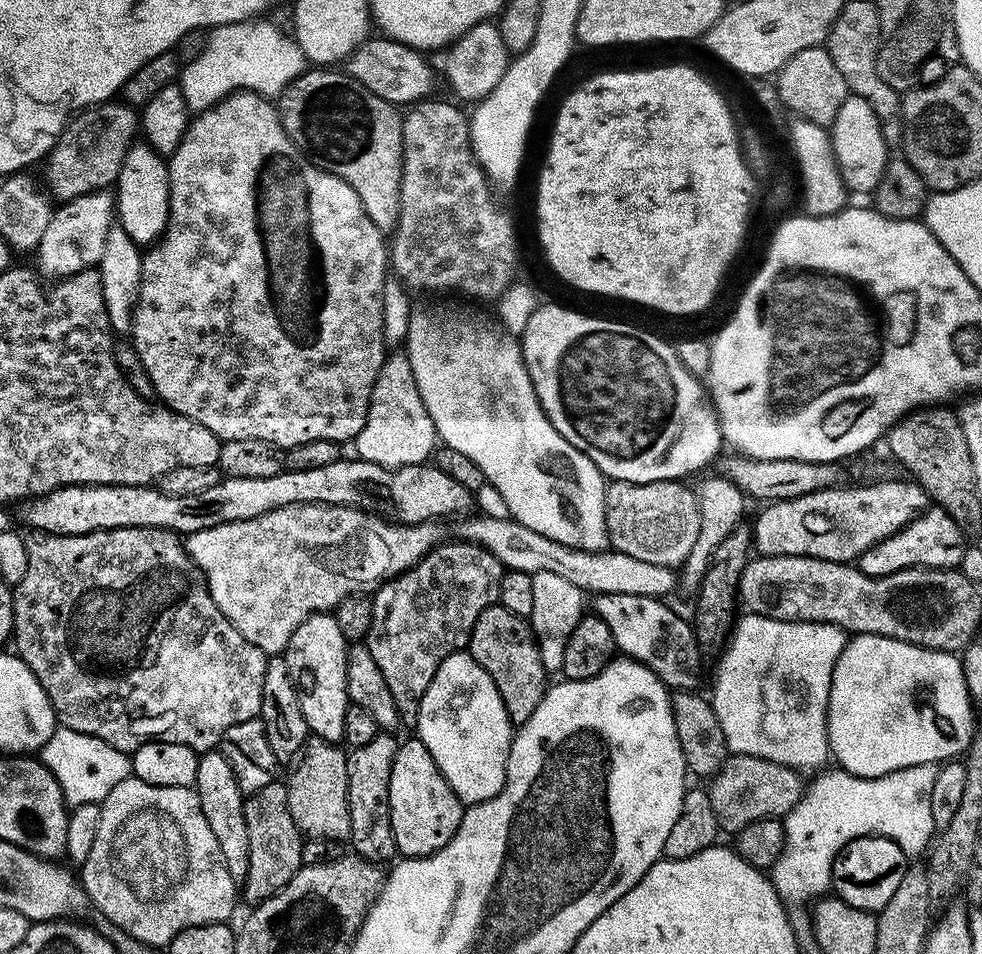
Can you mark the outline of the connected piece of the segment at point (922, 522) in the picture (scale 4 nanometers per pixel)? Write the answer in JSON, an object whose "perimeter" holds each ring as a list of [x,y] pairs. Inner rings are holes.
{"perimeter":[[[932,506],[890,538],[870,546],[860,555],[858,566],[871,576],[885,576],[907,568],[956,568],[966,549],[964,536],[965,529],[945,508]]]}

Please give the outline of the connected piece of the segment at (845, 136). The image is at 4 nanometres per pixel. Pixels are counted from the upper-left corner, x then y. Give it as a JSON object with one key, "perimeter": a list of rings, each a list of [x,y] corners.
{"perimeter":[[[848,95],[846,102],[842,102],[842,110],[838,110],[838,118],[834,118],[830,126],[830,135],[836,163],[841,167],[840,173],[844,179],[844,187],[852,194],[874,193],[887,168],[890,149],[884,140],[880,120],[874,114],[874,110],[870,110],[870,102]]]}

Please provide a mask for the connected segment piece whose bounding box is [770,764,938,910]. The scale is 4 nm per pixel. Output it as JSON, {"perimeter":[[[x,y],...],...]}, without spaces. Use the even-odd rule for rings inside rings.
{"perimeter":[[[919,764],[909,768],[899,768],[884,776],[866,778],[855,776],[843,770],[828,772],[824,770],[813,784],[804,790],[804,797],[783,817],[784,845],[778,862],[770,869],[770,879],[777,894],[789,909],[795,910],[803,904],[811,905],[817,898],[823,897],[832,886],[832,867],[834,858],[854,838],[863,836],[885,836],[890,838],[905,854],[905,857],[923,857],[933,843],[934,818],[930,814],[930,794],[934,791],[934,778],[938,778],[935,764]]]}

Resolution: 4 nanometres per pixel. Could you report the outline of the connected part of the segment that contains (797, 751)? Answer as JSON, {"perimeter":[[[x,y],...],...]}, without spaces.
{"perimeter":[[[744,614],[737,619],[730,639],[719,653],[716,685],[710,691],[712,709],[718,714],[718,726],[726,734],[729,753],[766,758],[787,768],[820,770],[830,760],[828,746],[828,699],[830,682],[838,654],[846,643],[843,628],[833,624],[815,624],[809,620],[771,620],[769,616]]]}

